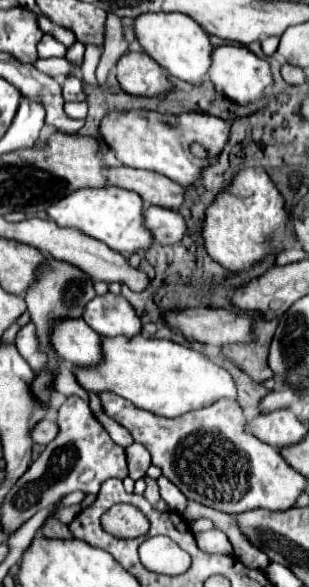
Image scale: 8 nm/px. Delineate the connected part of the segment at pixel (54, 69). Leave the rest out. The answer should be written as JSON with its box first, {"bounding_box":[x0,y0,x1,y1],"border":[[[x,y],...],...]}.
{"bounding_box":[34,57,78,79],"border":[[[52,57],[52,59],[36,59],[36,61],[34,61],[34,67],[36,67],[38,71],[54,77],[54,79],[66,77],[66,75],[78,71],[78,67],[72,65],[72,63],[70,63],[68,59],[64,59],[64,57],[62,57],[62,59],[54,59],[54,57]]]}

